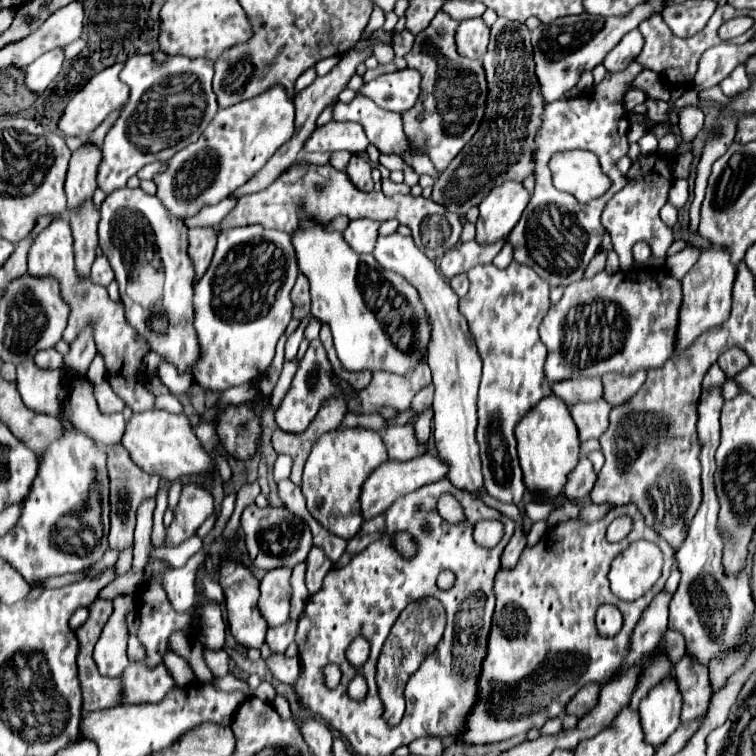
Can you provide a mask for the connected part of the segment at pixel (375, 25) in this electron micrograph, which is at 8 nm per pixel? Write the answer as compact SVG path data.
M374 7L368 25L364 29L365 35L370 36L376 30L382 28L384 22L385 22L385 13L379 7Z

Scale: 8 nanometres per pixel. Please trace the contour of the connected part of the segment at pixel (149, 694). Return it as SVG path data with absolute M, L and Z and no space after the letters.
M130 663L122 673L124 679L124 703L158 703L172 687L176 687L172 675L162 663L148 667L144 663Z

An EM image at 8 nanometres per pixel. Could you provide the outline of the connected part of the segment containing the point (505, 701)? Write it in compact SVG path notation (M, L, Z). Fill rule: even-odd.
M632 505L614 507L596 523L582 525L578 521L568 521L546 531L534 547L526 547L514 571L496 573L496 611L482 671L476 681L478 699L466 717L464 731L452 737L452 741L462 739L466 745L486 745L524 735L530 729L540 729L546 719L558 717L568 699L588 681L606 681L620 665L620 659L624 659L624 651L628 651L632 627L636 627L642 611L662 591L670 577L672 563L674 549L644 523L644 517ZM622 515L632 519L632 531L620 543L608 543L606 529ZM638 539L654 541L662 549L664 571L644 597L626 603L610 593L608 571L610 561L626 545ZM604 603L616 605L624 615L624 625L614 637L602 637L596 631L594 615Z

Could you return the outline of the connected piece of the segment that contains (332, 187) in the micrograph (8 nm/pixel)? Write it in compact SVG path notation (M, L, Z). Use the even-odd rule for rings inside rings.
M304 161L290 165L266 189L240 197L238 203L234 205L234 209L222 219L220 231L228 231L232 227L240 227L240 225L248 225L248 223L260 223L262 227L276 229L276 231L286 231L288 235L292 235L292 233L298 231L298 217L302 213L308 219L316 219L316 223L328 223L338 215L344 215L348 219L368 217L368 219L374 219L374 221L396 219L398 223L404 223L412 229L412 237L414 237L418 249L424 251L430 259L440 257L444 251L452 249L456 245L456 241L460 239L460 219L458 219L458 215L446 211L446 207L440 207L440 203L434 203L432 199L424 199L424 197L412 197L412 195L386 197L384 193L376 193L376 191L370 191L370 193L360 191L360 189L354 187L354 183L350 181L350 177L344 171L334 169L330 163L310 165L310 163L304 163ZM430 215L444 215L448 219L450 227L452 227L450 237L436 249L426 247L420 239L420 223Z

